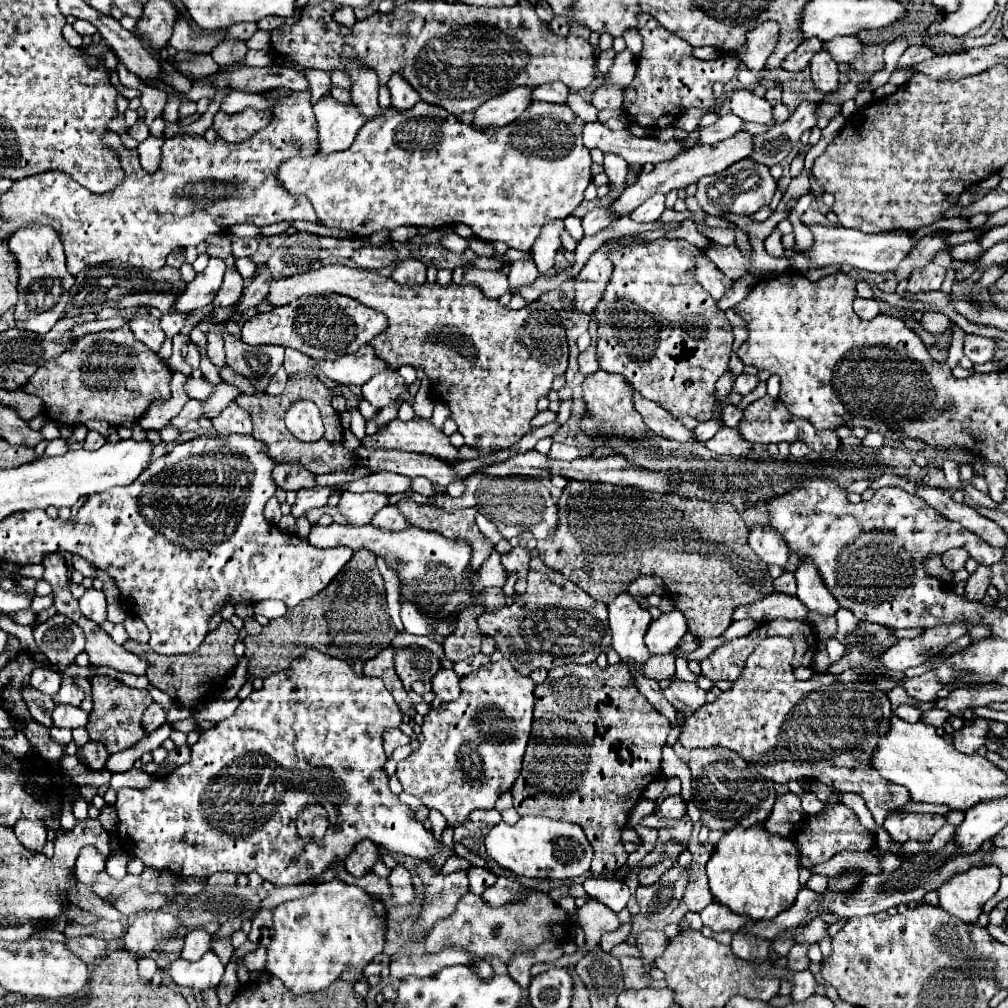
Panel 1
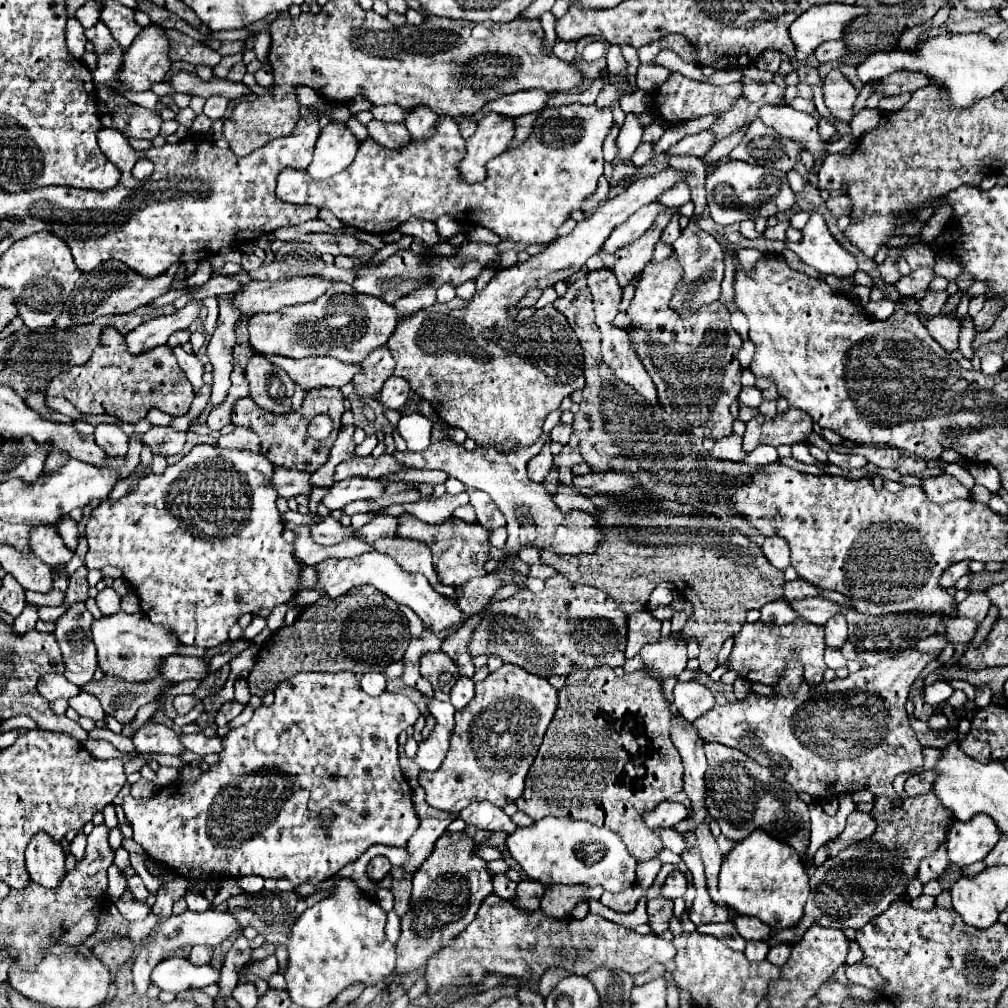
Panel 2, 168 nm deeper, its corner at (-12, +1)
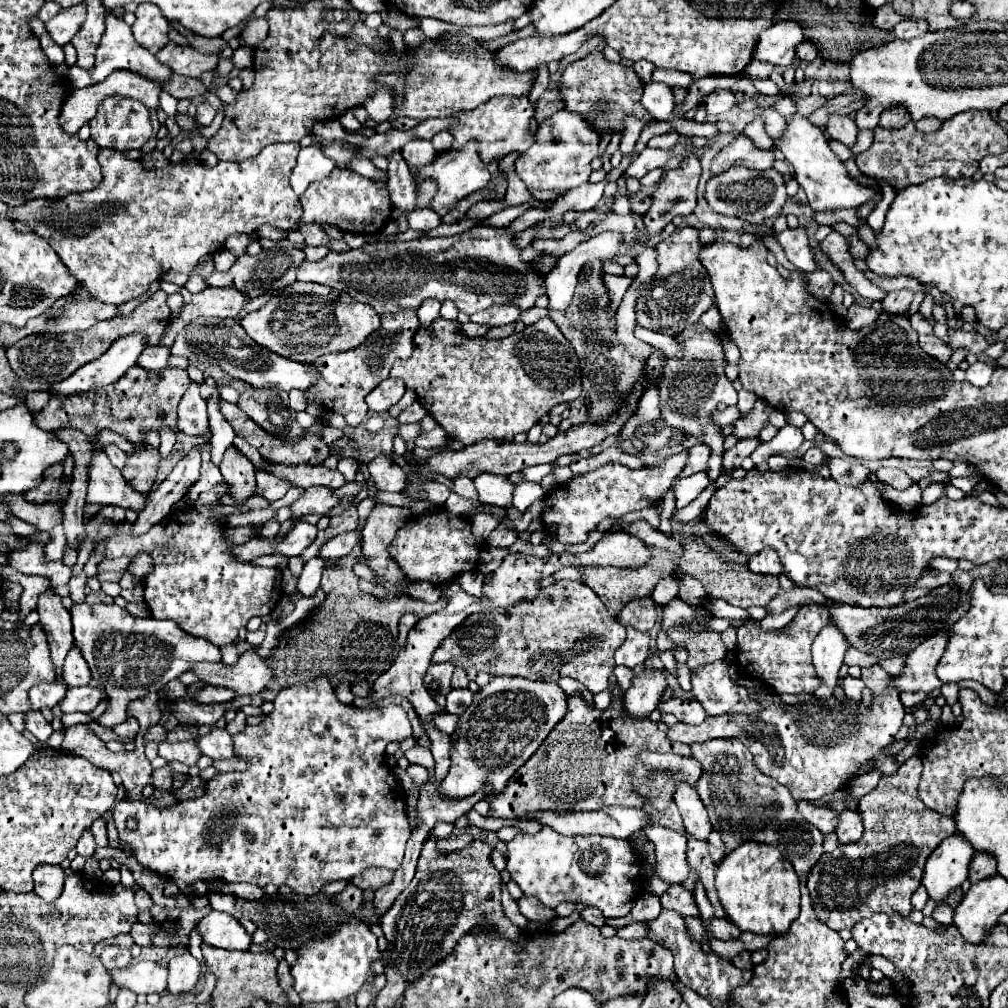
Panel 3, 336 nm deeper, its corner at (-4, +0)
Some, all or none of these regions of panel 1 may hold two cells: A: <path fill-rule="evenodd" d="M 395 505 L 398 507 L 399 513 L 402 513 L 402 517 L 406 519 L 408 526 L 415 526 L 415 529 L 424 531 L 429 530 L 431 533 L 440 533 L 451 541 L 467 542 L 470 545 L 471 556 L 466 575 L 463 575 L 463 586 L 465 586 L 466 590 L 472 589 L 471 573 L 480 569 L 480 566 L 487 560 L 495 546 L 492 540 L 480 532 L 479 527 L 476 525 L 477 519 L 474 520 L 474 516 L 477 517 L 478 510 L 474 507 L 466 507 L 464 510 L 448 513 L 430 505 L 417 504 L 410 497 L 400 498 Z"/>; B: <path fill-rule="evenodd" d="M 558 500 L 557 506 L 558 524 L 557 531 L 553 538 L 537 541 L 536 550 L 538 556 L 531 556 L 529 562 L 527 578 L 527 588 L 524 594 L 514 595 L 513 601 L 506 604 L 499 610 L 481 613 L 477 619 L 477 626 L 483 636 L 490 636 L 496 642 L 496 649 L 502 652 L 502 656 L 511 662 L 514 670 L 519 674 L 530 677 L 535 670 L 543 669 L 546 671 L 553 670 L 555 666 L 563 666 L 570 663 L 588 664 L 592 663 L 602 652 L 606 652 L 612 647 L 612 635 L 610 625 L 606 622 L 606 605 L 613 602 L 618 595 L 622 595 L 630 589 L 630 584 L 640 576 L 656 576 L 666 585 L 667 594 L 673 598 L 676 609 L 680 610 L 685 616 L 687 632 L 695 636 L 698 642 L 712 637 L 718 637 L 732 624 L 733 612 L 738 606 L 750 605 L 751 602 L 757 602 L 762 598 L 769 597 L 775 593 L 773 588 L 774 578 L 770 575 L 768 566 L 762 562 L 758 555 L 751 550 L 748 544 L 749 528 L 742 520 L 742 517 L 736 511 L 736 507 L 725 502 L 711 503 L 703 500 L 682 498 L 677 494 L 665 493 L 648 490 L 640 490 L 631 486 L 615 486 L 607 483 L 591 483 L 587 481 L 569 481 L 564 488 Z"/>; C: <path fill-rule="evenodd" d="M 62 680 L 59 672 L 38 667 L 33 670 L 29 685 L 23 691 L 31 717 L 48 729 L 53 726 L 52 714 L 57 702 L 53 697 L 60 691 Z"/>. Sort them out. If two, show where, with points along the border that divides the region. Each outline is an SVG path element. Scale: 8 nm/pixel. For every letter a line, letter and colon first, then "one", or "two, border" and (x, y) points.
A: one
B: two, border (538, 555), (555, 572), (567, 577), (594, 599), (599, 599), (606, 604)
C: two, border (28, 685), (40, 691), (52, 697)

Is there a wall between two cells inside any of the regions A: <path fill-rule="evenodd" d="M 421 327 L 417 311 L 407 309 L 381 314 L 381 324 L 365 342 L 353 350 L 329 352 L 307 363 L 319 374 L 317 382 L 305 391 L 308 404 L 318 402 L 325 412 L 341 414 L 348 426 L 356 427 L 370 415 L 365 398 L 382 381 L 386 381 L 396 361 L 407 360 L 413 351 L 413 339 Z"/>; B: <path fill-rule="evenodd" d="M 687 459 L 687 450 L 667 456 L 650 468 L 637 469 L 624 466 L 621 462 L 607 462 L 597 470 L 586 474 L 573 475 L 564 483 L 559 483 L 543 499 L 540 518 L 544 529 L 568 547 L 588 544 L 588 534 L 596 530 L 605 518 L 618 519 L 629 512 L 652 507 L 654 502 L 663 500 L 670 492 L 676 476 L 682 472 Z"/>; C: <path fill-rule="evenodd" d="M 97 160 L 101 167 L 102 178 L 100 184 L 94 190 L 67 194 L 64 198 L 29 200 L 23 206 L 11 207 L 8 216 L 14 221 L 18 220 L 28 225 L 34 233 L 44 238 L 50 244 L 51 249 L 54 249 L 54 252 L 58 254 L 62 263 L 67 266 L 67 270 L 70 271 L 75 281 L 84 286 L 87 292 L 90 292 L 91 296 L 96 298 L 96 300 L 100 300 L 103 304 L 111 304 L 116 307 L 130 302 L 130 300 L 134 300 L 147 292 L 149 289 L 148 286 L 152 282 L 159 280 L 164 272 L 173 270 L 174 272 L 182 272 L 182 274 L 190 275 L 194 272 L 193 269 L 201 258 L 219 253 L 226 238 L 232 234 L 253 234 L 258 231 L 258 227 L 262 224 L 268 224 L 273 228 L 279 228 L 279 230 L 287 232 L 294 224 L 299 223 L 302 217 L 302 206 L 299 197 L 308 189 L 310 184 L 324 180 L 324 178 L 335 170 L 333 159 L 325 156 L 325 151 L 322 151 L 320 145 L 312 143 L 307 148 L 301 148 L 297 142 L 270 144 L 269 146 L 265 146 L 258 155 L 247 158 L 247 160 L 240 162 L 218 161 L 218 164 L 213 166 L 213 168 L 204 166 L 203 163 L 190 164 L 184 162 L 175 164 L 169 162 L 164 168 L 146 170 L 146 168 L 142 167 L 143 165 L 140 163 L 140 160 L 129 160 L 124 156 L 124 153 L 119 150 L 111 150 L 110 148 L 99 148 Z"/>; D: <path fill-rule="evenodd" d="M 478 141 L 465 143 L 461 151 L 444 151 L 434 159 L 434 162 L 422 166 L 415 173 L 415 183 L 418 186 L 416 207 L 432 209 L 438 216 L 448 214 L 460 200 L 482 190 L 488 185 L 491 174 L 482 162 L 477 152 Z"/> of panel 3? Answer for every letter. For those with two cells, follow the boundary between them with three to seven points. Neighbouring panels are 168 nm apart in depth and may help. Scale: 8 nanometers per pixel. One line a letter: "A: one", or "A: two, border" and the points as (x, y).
A: one
B: one
C: two, border (301, 148), (298, 151), (296, 161), (289, 175), (289, 185), (298, 197)
D: two, border (417, 185), (427, 178), (434, 183), (434, 193), (429, 204), (426, 206)

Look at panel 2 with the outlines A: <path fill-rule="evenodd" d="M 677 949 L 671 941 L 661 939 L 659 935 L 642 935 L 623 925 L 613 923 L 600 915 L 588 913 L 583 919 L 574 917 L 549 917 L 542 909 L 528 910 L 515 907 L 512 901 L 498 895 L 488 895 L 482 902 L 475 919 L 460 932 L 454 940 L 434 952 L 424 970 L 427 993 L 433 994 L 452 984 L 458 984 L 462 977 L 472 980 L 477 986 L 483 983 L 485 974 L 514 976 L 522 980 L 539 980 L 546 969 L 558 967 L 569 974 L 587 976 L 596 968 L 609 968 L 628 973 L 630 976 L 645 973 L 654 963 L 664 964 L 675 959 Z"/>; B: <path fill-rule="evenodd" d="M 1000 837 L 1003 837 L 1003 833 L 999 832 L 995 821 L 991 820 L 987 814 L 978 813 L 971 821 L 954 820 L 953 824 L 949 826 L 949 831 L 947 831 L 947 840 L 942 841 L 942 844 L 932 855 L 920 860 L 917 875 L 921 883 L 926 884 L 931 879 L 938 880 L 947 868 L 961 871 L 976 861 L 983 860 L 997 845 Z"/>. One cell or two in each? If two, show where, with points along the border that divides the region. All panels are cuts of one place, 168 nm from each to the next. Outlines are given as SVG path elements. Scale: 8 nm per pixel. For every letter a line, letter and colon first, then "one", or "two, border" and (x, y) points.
A: one
B: two, border (947, 840), (946, 860), (949, 867)

